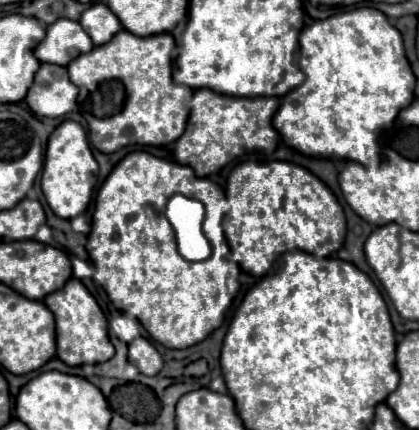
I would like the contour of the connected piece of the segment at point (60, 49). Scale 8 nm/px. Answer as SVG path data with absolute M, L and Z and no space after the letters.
M56 20L46 28L46 38L34 50L34 56L40 62L66 66L70 60L78 58L84 52L94 48L90 36L74 20Z

